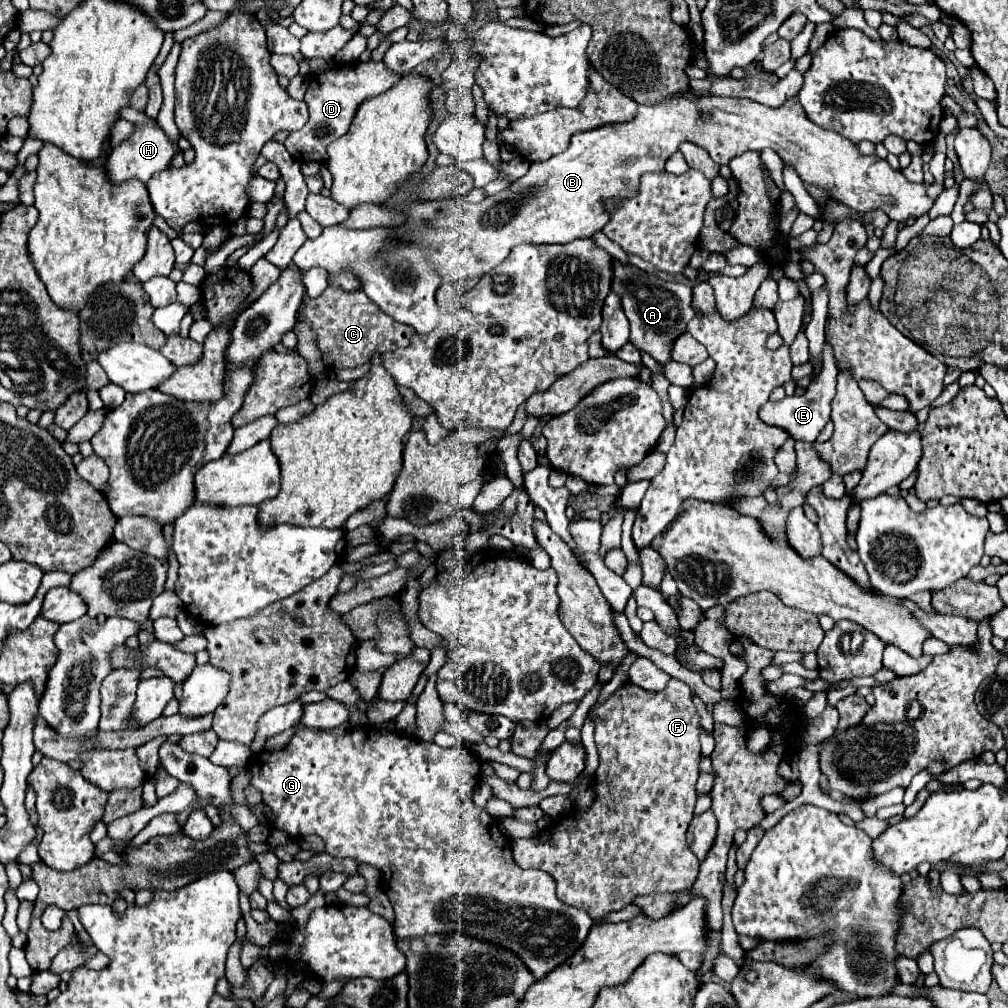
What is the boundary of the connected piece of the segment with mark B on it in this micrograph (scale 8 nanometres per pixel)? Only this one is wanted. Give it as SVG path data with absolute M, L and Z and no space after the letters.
M666 97L658 101L656 105L638 105L636 117L628 123L610 123L602 125L592 131L582 131L572 135L570 145L566 151L550 157L548 161L534 161L530 165L530 171L512 183L508 189L486 197L482 203L472 205L464 199L442 199L442 201L422 201L414 203L410 207L404 207L402 211L408 215L406 225L396 227L398 237L406 235L406 241L420 241L426 245L430 261L436 263L438 273L442 275L444 283L464 281L472 277L482 277L488 271L492 271L498 263L502 263L510 251L520 243L540 245L540 243L570 243L578 237L592 237L596 231L600 231L608 221L610 213L604 207L604 201L612 199L614 205L620 205L620 201L626 201L634 197L640 189L640 177L648 171L664 171L664 165L670 155L674 155L680 147L680 143L690 141L694 145L700 145L710 153L714 163L726 165L732 157L742 155L744 151L756 151L762 149L774 149L784 165L790 165L796 169L798 177L804 183L822 187L830 199L834 199L840 205L850 207L856 213L868 213L874 209L882 209L890 219L904 223L910 217L920 217L928 213L934 205L934 199L926 195L924 183L910 183L902 171L894 171L888 161L876 157L876 155L862 155L858 147L842 137L840 133L822 129L814 125L798 105L798 97L786 99L780 107L772 109L760 103L754 103L750 99L736 99L736 97L698 97L698 99L686 99L686 97Z

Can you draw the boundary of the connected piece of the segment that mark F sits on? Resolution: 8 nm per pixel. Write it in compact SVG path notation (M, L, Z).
M672 679L666 685L666 689L658 691L658 693L650 693L650 691L644 691L636 685L632 685L632 683L626 683L614 695L610 695L610 699L606 699L604 703L598 703L592 715L594 715L594 723L596 723L596 747L598 747L598 753L600 753L600 767L596 769L596 785L594 785L594 789L596 789L594 805L584 813L574 813L574 819L564 819L564 823L556 823L554 829L552 829L552 825L548 825L546 829L542 829L538 835L534 835L530 839L516 839L510 845L510 849L512 849L512 855L516 853L514 861L522 869L542 869L542 871L546 871L554 877L556 893L558 893L558 899L562 903L586 911L596 923L600 923L604 915L624 909L638 895L678 893L678 891L690 889L692 883L696 881L700 861L696 859L696 855L686 845L686 829L692 821L692 811L694 811L694 805L696 805L694 785L696 785L696 779L700 775L700 769L698 769L698 765L700 765L700 739L698 737L700 737L702 725L700 725L698 709L694 709L694 703L692 703L690 687L682 681L678 681L678 679Z

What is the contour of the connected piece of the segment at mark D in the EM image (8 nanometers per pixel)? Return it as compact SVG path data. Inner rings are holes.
M356 61L354 67L332 67L322 73L312 73L306 77L306 93L304 93L304 103L308 105L310 119L308 123L300 129L288 135L284 141L286 151L298 161L298 163L308 163L308 161L326 161L326 147L336 141L338 137L346 135L350 129L350 123L358 111L358 107L376 97L386 93L392 85L400 81L400 73L392 73L386 69L384 61L368 61L360 63Z

